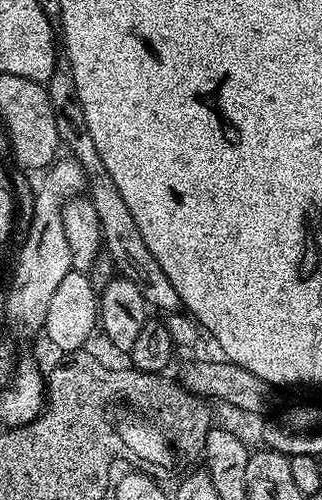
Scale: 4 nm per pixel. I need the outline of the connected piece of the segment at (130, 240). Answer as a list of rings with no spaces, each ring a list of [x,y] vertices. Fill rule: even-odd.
[[[61,62],[56,65],[54,74],[47,81],[46,89],[57,118],[60,143],[66,148],[66,151],[68,148],[70,151],[68,153],[72,159],[78,161],[88,178],[89,199],[98,214],[98,221],[102,224],[104,251],[114,260],[116,271],[124,279],[131,280],[138,286],[148,307],[163,310],[165,314],[178,313],[182,309],[180,295],[177,294],[177,290],[174,290],[173,284],[158,265],[157,258],[150,253],[149,246],[146,245],[141,230],[138,229],[137,222],[134,221],[133,214],[130,213],[129,206],[125,203],[125,198],[118,193],[117,186],[114,185],[113,178],[110,177],[97,151],[97,146],[90,137],[84,111],[81,110],[79,101],[75,99],[76,83],[69,64]]]

